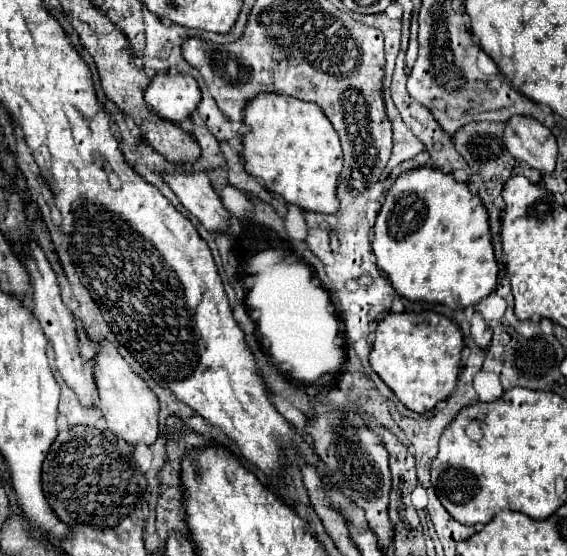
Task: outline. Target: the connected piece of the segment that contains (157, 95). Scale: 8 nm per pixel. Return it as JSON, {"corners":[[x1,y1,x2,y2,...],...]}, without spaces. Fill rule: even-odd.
{"corners":[[161,72,151,78,143,98,157,116,179,124,199,106,201,90,193,76,183,76,181,72]]}

